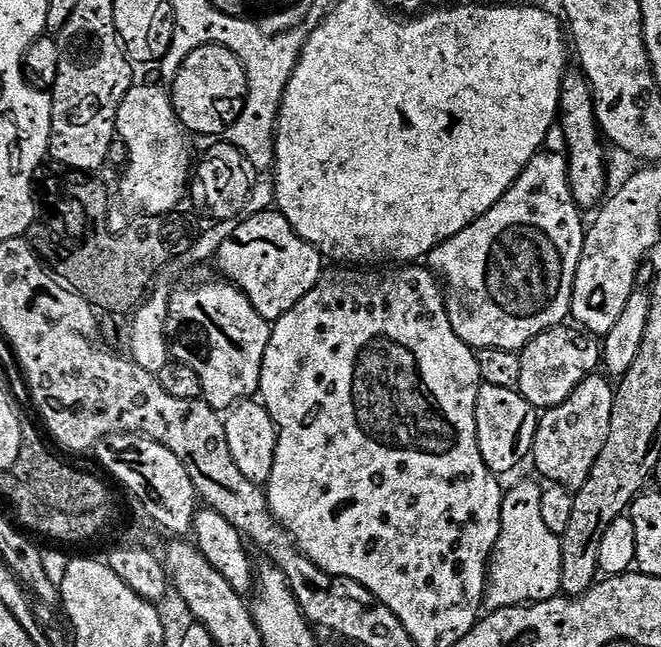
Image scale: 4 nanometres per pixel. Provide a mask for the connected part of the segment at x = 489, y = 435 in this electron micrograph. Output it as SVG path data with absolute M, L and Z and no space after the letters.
M481 383L476 403L478 450L482 450L482 462L492 473L512 472L531 457L537 423L538 410L517 389Z

